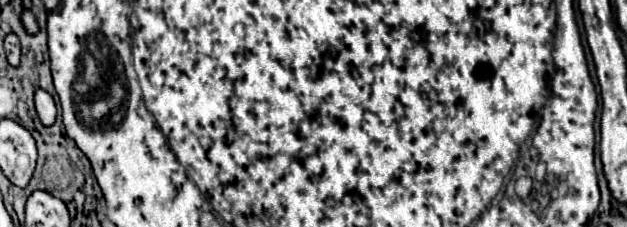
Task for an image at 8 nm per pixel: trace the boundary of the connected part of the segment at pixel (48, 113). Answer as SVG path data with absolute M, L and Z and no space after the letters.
M38 88L36 96L34 96L34 102L36 102L36 112L38 112L38 118L40 118L42 126L52 126L54 120L56 120L56 104L54 104L52 96Z

